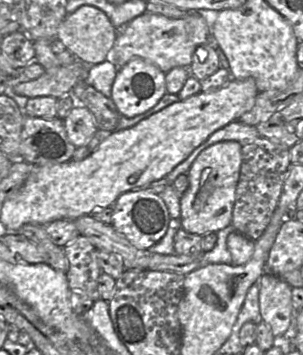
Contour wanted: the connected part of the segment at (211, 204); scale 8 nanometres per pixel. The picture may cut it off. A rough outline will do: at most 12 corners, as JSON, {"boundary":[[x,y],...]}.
{"boundary":[[242,145],[203,150],[180,197],[181,228],[232,224]]}

